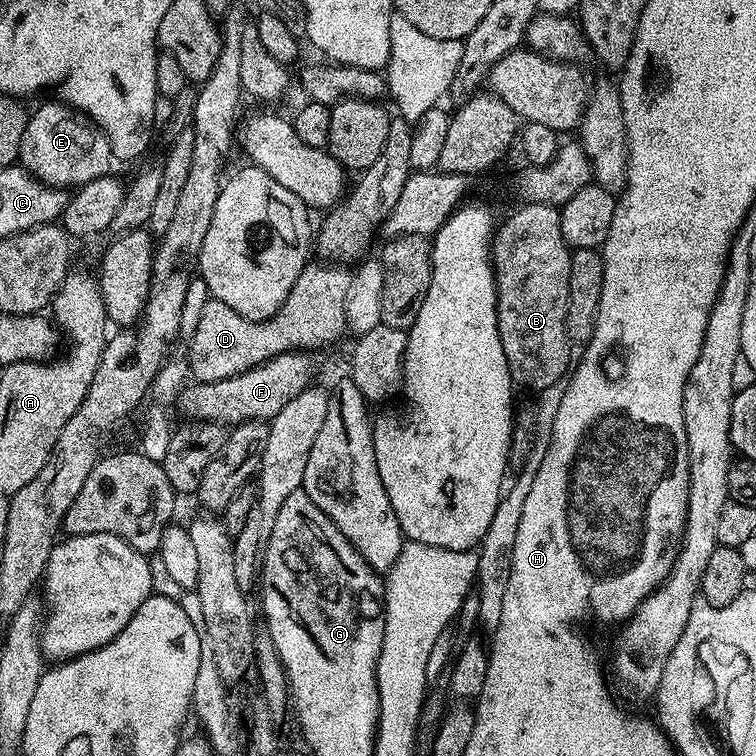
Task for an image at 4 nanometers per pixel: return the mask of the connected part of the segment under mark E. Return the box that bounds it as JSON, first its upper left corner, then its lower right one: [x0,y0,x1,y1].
[19,102,114,190]

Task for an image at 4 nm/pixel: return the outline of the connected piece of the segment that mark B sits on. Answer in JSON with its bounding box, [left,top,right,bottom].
[490,204,573,394]

